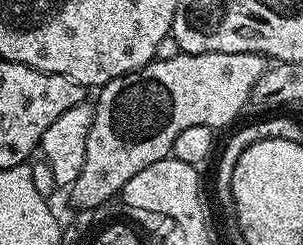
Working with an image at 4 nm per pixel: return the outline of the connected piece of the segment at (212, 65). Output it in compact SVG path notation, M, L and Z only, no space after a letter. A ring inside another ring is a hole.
M206 52L205 54L180 54L168 60L154 59L136 72L113 78L113 82L98 89L99 101L94 101L95 117L89 130L89 142L85 150L85 166L81 166L81 178L69 185L71 200L79 208L92 210L107 199L118 197L125 182L133 178L145 166L161 162L171 156L177 134L188 126L209 126L222 130L226 124L234 125L239 111L252 99L258 79L269 67L268 61L257 52Z

